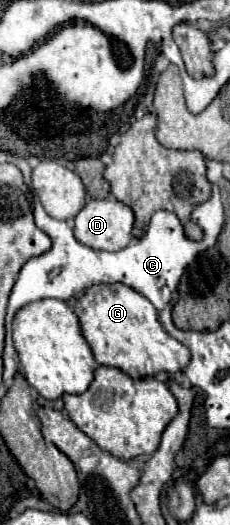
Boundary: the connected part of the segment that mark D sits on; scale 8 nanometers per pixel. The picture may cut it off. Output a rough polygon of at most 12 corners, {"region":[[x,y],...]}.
{"region":[[115,198],[89,200],[75,238],[115,252],[129,244],[135,216]]}

